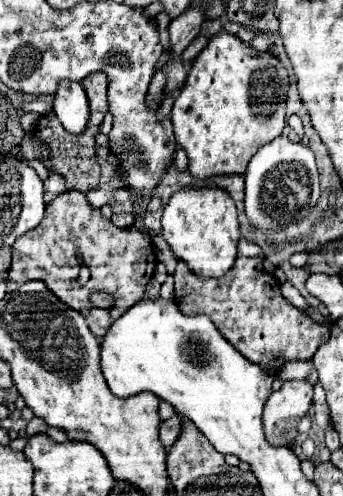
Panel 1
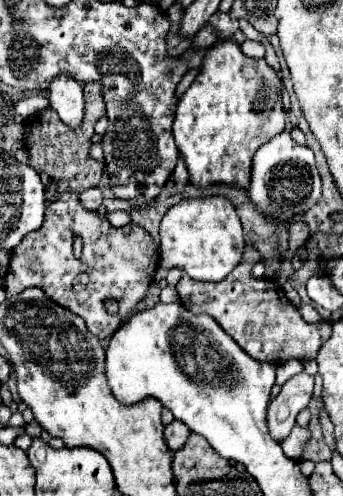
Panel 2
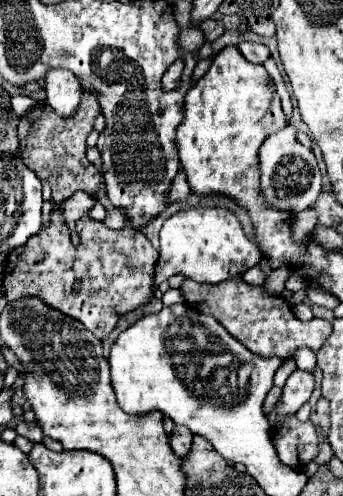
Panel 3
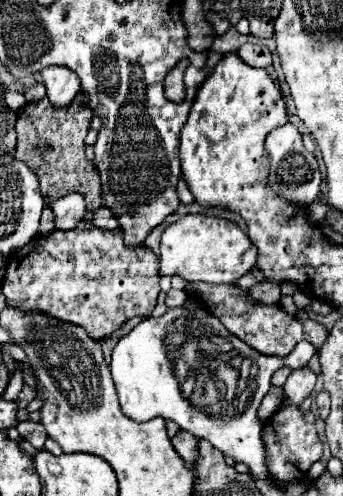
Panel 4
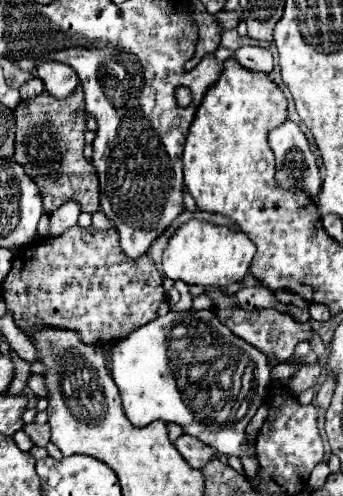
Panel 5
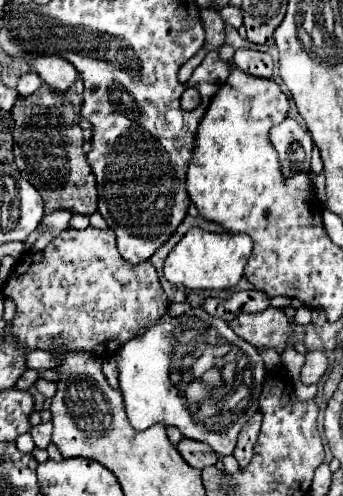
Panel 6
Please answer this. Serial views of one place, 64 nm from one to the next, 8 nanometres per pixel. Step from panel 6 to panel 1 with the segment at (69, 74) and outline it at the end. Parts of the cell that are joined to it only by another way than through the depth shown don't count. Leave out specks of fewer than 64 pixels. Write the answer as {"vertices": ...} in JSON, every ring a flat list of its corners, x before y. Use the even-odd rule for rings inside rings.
{"vertices":[[78,82,60,84,54,96,54,114,70,134,82,134,90,120,88,96]]}

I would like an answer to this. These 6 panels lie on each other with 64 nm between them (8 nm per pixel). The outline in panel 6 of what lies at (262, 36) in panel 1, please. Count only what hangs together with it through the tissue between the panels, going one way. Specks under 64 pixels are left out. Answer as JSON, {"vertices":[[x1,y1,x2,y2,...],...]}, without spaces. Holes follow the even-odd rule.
{"vertices":[[240,48,234,54,234,64,252,76,260,76,260,78,272,76,272,56,266,52]]}

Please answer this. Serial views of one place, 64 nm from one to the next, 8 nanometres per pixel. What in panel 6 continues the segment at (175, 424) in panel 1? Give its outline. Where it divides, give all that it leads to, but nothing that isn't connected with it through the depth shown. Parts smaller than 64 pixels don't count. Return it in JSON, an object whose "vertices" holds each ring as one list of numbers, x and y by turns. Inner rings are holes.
{"vertices":[[182,438,176,448,192,468,202,470,202,468,214,466,218,462,218,454,212,448,208,448,208,444,204,444,204,442]]}

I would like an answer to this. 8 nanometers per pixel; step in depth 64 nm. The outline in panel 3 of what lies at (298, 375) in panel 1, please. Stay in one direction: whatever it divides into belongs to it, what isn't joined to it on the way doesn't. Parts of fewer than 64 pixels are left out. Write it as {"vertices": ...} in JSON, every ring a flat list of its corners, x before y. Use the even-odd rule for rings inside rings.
{"vertices":[[284,360,284,362,282,362,282,366,276,370,274,384,276,384,278,388,282,388,282,386,284,386,284,382,286,382,286,378,288,378,296,368,298,368,298,366,296,366,296,362,294,362,294,360]]}

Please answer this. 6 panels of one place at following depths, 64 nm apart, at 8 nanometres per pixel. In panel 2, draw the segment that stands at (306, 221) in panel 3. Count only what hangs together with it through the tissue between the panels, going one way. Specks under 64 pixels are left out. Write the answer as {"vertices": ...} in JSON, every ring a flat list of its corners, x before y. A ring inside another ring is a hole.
{"vertices":[[294,222,290,228,290,250,298,250,308,240,308,228,302,222]]}

